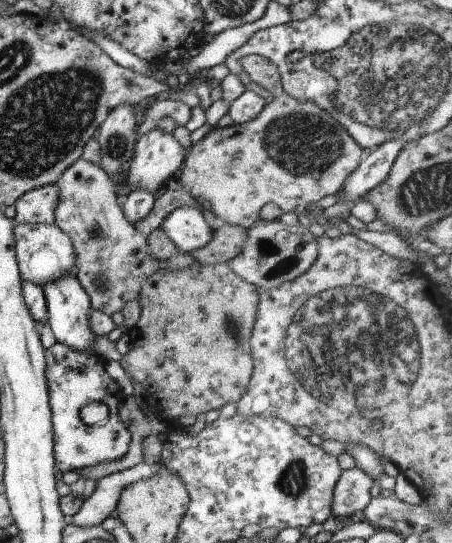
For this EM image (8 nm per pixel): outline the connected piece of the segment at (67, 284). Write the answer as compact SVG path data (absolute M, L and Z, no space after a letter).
M74 274L58 277L42 286L47 312L47 322L58 343L65 344L78 352L95 353L91 350L92 339L96 336L90 332L87 325L89 310L91 309L88 295L80 286Z

